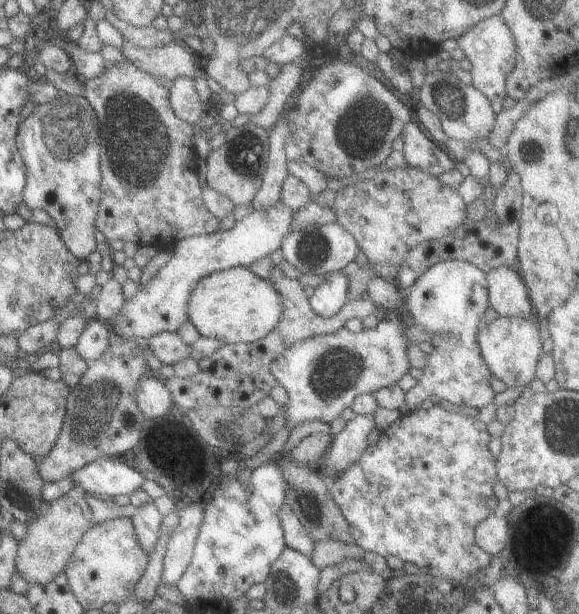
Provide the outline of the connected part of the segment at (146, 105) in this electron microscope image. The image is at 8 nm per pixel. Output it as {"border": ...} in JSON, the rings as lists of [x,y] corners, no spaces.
{"border":[[[126,60],[121,63],[107,65],[106,68],[98,74],[98,76],[82,81],[82,96],[88,101],[88,104],[95,112],[100,128],[99,145],[101,146],[101,152],[99,158],[99,171],[101,181],[99,189],[101,190],[101,193],[94,224],[95,229],[99,230],[104,235],[106,242],[111,241],[112,239],[118,239],[138,246],[150,244],[153,245],[157,251],[162,251],[168,249],[168,247],[173,245],[174,242],[179,241],[184,237],[192,235],[207,235],[208,233],[213,233],[218,229],[219,220],[214,215],[211,215],[209,210],[206,210],[206,207],[203,205],[201,199],[201,188],[198,185],[198,181],[196,181],[197,172],[200,169],[200,163],[192,148],[192,144],[190,144],[193,128],[188,123],[176,118],[176,115],[172,112],[169,105],[167,96],[171,84],[172,81],[170,79],[157,77],[141,71]]]}

